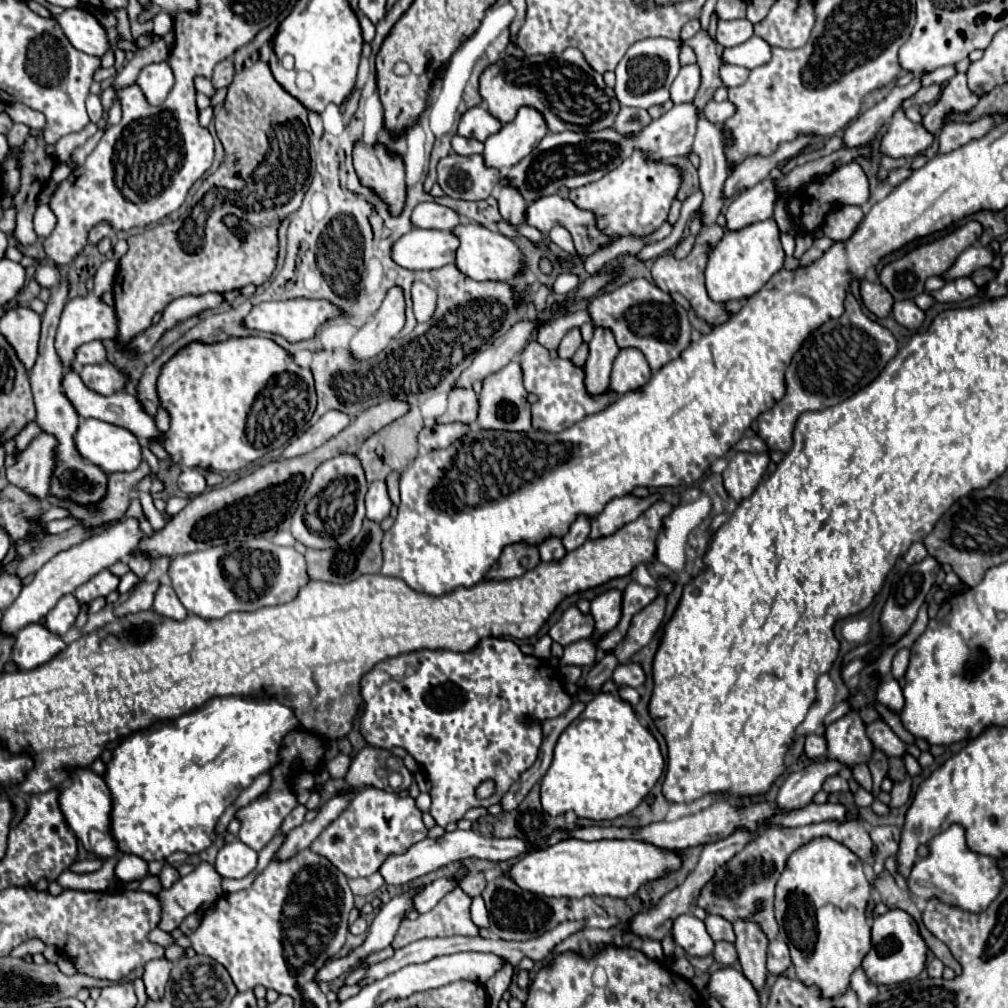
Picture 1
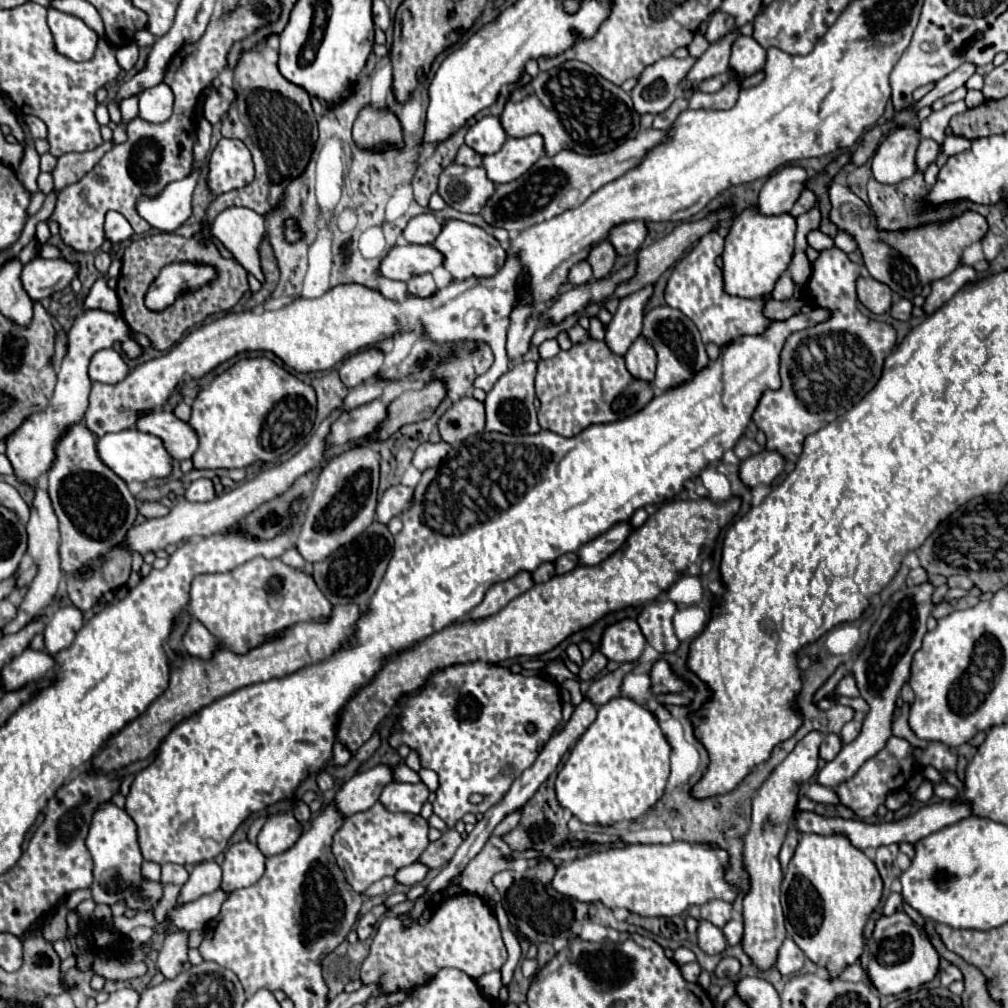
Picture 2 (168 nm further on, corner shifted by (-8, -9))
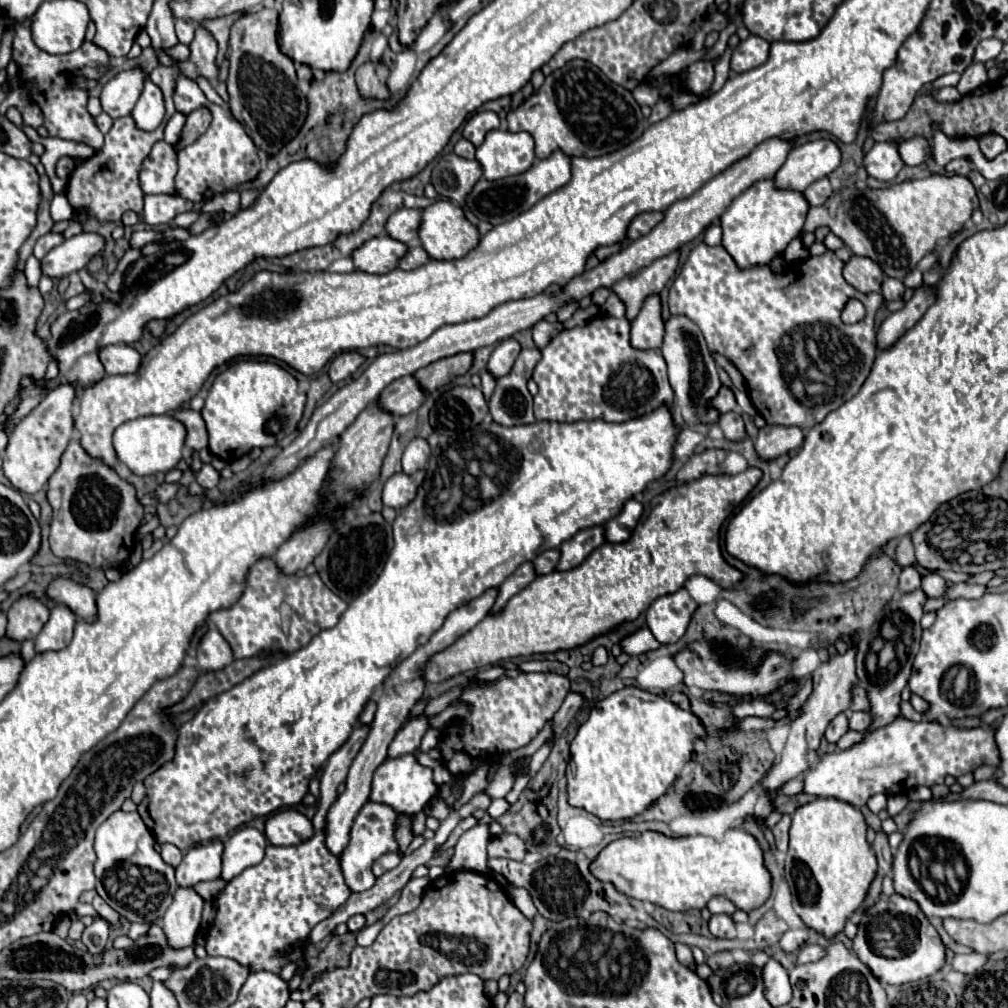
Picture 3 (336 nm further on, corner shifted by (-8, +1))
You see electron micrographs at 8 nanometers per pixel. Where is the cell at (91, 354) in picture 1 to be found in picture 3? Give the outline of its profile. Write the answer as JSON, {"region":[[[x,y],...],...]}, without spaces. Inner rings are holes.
{"region":[[[128,344],[106,346],[100,352],[100,360],[106,368],[106,374],[132,374],[140,366],[140,354]]]}

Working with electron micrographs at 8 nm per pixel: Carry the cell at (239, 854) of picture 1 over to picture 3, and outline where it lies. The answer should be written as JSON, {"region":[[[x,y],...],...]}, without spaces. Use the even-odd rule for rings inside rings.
{"region":[[[242,828],[234,832],[226,844],[222,854],[222,878],[232,880],[242,870],[258,864],[264,858],[266,836],[256,828]]]}

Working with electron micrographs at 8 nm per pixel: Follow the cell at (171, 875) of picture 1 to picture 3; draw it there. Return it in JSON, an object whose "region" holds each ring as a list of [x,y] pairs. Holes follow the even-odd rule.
{"region":[[[162,844],[160,854],[162,854],[164,862],[170,864],[170,866],[174,866],[174,868],[176,868],[176,866],[180,864],[180,860],[182,860],[182,852],[180,852],[176,846],[172,846],[172,844]]]}

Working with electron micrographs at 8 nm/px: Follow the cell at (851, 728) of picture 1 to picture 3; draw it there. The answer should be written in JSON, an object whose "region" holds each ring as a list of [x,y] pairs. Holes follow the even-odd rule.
{"region":[[[850,712],[850,730],[864,732],[872,726],[872,716],[868,712]]]}

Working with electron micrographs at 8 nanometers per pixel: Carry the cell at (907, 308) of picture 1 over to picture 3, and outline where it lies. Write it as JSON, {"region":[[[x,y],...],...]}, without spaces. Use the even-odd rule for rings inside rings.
{"region":[[[886,276],[884,282],[882,282],[882,296],[884,296],[884,300],[886,302],[900,300],[902,294],[904,294],[904,284],[900,280],[896,280],[896,278],[888,278]]]}

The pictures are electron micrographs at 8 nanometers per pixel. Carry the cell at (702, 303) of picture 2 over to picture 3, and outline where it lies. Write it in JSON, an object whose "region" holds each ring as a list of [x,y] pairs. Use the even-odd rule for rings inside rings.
{"region":[[[700,242],[674,280],[668,306],[672,314],[690,318],[700,328],[708,348],[722,354],[742,372],[748,396],[768,424],[810,430],[860,390],[876,358],[874,316],[884,298],[882,294],[862,294],[848,286],[842,278],[842,266],[844,262],[828,250],[824,256],[808,256],[784,274],[772,274],[770,264],[740,270],[724,246],[708,246],[706,242]],[[848,298],[860,298],[866,308],[866,318],[852,326],[840,320],[840,310]],[[814,368],[818,368],[818,378],[812,376]]]}

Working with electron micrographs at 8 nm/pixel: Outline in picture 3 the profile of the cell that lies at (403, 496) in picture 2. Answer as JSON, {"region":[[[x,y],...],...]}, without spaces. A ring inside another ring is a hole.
{"region":[[[418,470],[416,474],[408,476],[408,474],[394,474],[382,492],[382,502],[384,506],[390,508],[404,508],[408,502],[412,502],[412,498],[416,496],[416,490],[420,486],[420,482],[424,480],[424,470]]]}

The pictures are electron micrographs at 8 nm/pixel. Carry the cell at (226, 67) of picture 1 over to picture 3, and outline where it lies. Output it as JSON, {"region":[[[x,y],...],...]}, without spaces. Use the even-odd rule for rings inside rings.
{"region":[[[206,108],[194,110],[194,112],[186,118],[186,124],[184,124],[184,128],[182,128],[180,140],[174,144],[174,150],[180,152],[184,146],[196,142],[196,138],[200,138],[200,136],[206,132],[206,128],[210,126],[210,120],[212,120],[212,118],[210,118],[210,112],[208,112]]]}

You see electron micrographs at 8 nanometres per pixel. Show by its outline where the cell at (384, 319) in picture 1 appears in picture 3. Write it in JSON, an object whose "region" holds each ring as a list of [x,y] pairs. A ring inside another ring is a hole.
{"region":[[[342,352],[338,354],[332,362],[330,362],[330,368],[328,368],[328,376],[332,382],[340,382],[340,380],[346,380],[348,376],[352,376],[358,366],[364,362],[364,358],[356,352]]]}

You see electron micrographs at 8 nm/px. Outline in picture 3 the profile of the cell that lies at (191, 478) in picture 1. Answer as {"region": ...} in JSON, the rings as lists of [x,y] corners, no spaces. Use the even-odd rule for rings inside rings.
{"region":[[[204,464],[202,470],[200,470],[200,474],[196,476],[196,480],[198,480],[198,484],[202,488],[214,488],[218,484],[218,480],[220,480],[220,474],[210,464]]]}

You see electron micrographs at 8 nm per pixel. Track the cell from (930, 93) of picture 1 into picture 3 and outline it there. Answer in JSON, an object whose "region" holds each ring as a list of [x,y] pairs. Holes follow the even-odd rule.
{"region":[[[974,62],[964,70],[962,80],[958,82],[956,88],[958,88],[960,94],[968,94],[968,92],[976,90],[978,86],[982,86],[984,82],[988,82],[988,70],[982,62]]]}

